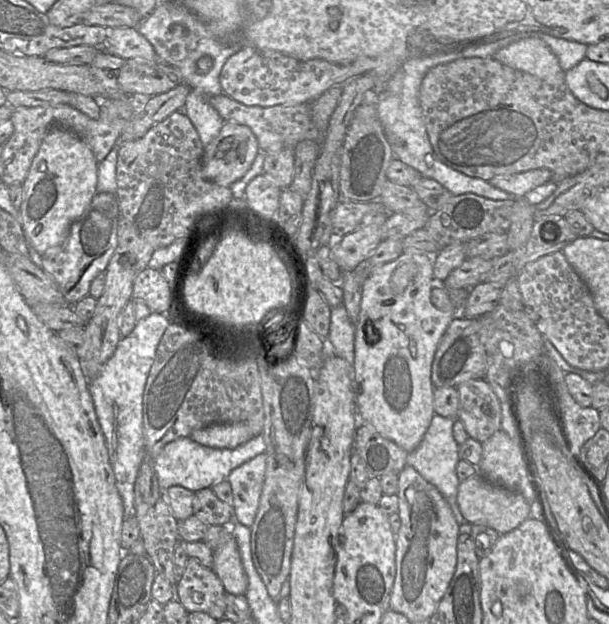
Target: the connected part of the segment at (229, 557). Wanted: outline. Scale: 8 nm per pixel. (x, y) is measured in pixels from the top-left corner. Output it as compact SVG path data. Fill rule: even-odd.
M233 535L226 536L214 549L213 570L222 581L227 593L245 595L248 577Z

